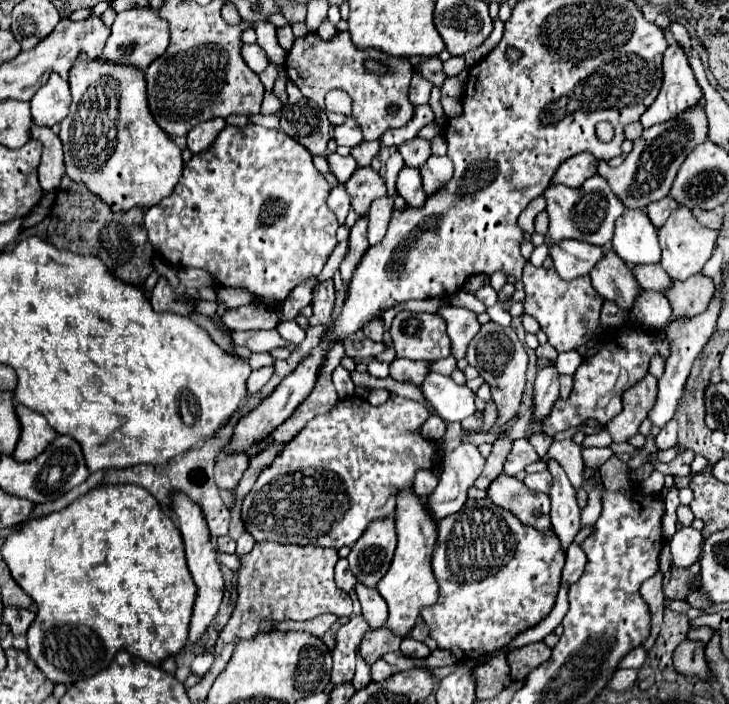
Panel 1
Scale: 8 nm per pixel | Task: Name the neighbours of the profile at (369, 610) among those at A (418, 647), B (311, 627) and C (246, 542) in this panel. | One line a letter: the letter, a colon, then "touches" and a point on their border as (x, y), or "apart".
A: apart
B: apart
C: apart

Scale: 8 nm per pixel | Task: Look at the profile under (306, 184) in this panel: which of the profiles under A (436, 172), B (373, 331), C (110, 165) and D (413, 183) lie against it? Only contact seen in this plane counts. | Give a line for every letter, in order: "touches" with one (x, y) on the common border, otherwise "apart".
A: apart
B: apart
C: touches (171, 191)
D: apart

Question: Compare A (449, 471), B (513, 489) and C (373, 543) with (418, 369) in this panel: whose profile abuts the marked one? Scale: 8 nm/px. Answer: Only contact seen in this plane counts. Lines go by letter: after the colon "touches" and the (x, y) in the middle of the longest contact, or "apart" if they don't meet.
A: apart
B: apart
C: apart

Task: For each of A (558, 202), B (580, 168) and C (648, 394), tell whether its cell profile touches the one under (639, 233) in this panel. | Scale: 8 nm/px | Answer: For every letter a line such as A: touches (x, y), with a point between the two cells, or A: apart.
A: touches (614, 228)
B: apart
C: apart

